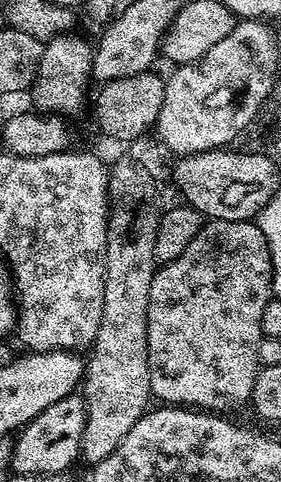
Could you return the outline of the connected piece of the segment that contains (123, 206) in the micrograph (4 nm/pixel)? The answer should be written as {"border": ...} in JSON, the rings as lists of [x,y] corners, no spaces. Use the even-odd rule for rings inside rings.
{"border":[[[151,135],[135,138],[126,149],[127,154],[117,158],[115,166],[112,164],[109,169],[113,208],[107,223],[107,254],[103,264],[103,318],[90,346],[91,354],[86,354],[81,382],[87,418],[79,452],[88,466],[109,459],[153,401],[149,383],[147,312],[149,287],[157,268],[153,243],[161,216],[159,193],[165,192],[167,185],[169,189],[169,161],[167,165],[163,145]]]}

